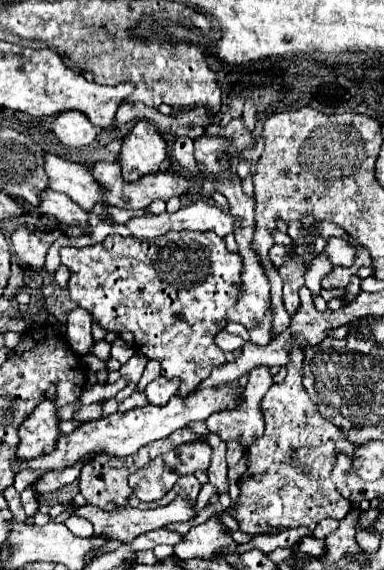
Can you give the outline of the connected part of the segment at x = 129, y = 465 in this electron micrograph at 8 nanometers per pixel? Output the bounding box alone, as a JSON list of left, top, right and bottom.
[79,429,201,510]

